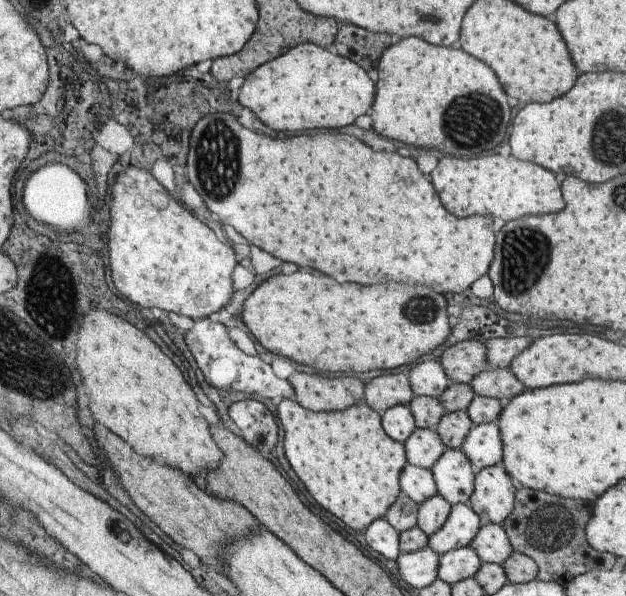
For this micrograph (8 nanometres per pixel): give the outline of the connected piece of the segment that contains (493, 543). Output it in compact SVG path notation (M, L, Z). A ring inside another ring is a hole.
M495 523L481 524L470 546L482 563L489 564L502 564L514 551L506 528Z

